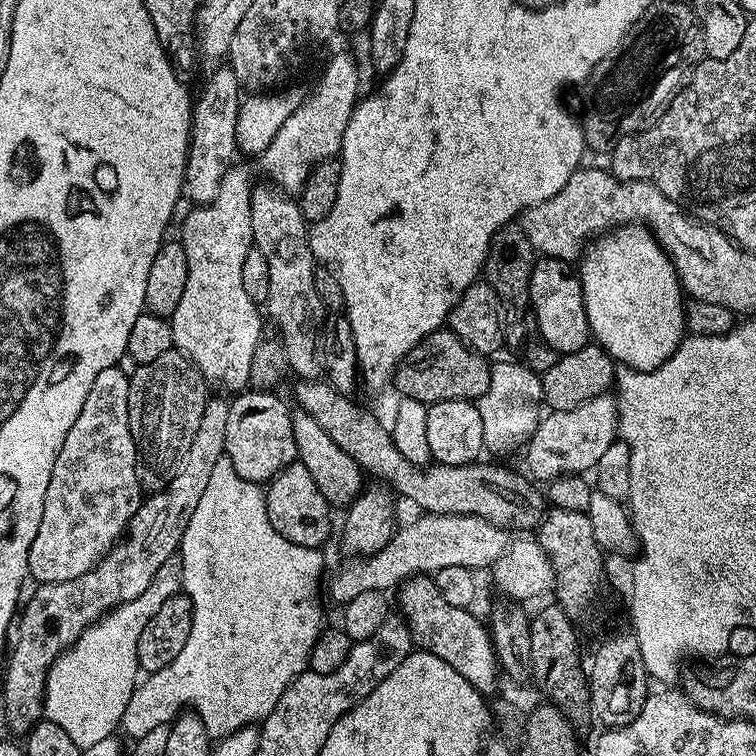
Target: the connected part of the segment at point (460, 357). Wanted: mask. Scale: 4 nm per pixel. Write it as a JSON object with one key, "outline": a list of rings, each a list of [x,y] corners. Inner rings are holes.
{"outline":[[[450,330],[432,332],[406,359],[396,365],[394,388],[403,398],[414,398],[423,404],[447,400],[479,400],[490,386],[492,369],[481,353],[473,352]]]}

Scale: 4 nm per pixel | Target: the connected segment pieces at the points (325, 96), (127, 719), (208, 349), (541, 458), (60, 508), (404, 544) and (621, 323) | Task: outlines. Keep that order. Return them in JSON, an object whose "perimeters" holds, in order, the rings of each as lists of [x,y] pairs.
{"perimeters":[[[[351,55],[348,56],[336,56],[325,66],[320,85],[312,97],[305,104],[303,101],[297,105],[290,118],[282,122],[282,130],[278,130],[274,142],[270,142],[268,149],[259,157],[261,166],[268,171],[267,179],[289,194],[299,193],[306,178],[310,178],[322,161],[340,155],[344,131],[361,95],[361,65]]],[[[222,455],[218,458],[218,463],[214,465],[214,470],[210,473],[210,482],[206,485],[206,490],[202,493],[202,498],[198,502],[198,507],[194,509],[194,514],[190,514],[190,526],[186,526],[186,534],[182,534],[178,559],[180,562],[180,587],[184,595],[188,596],[193,606],[193,621],[190,627],[190,636],[186,641],[186,646],[182,647],[178,656],[174,658],[164,669],[141,679],[137,683],[136,689],[130,694],[130,702],[126,702],[126,710],[120,719],[119,731],[132,736],[133,741],[142,739],[150,730],[158,730],[158,726],[163,724],[171,725],[177,715],[185,710],[191,710],[198,714],[202,726],[206,726],[209,737],[223,738],[234,734],[243,728],[251,728],[259,725],[278,706],[278,698],[308,668],[310,650],[314,650],[314,642],[318,642],[320,633],[326,627],[324,612],[316,605],[316,591],[321,591],[322,581],[325,579],[324,572],[324,552],[319,548],[303,548],[278,534],[274,526],[270,526],[270,518],[266,514],[266,502],[264,501],[265,489],[261,485],[250,482],[246,478],[240,477],[234,470],[230,458]]],[[[233,166],[229,168],[228,173],[222,178],[222,186],[215,198],[212,199],[212,202],[203,206],[193,207],[191,209],[193,212],[185,218],[184,225],[180,228],[178,243],[186,250],[188,277],[186,278],[186,290],[182,290],[182,299],[178,302],[178,310],[174,310],[174,314],[170,317],[172,342],[175,351],[182,353],[191,364],[194,364],[209,385],[221,384],[224,388],[236,388],[235,390],[243,389],[248,384],[250,362],[254,359],[254,346],[258,346],[262,335],[262,329],[260,329],[260,316],[262,320],[261,309],[254,302],[250,302],[250,297],[246,295],[246,289],[242,287],[242,262],[246,262],[246,254],[254,247],[252,243],[252,223],[250,222],[250,202],[252,201],[253,187],[253,181],[248,181],[247,170],[239,168],[239,166]]],[[[605,394],[590,402],[582,402],[582,406],[578,406],[574,410],[549,411],[541,419],[540,424],[526,441],[528,468],[537,476],[537,478],[535,477],[537,481],[547,482],[556,476],[569,474],[588,474],[595,469],[598,458],[602,458],[602,454],[606,454],[606,450],[610,450],[612,443],[618,439],[618,404],[613,397],[612,400],[610,397],[611,395]]],[[[120,366],[107,368],[102,370],[102,374],[98,374],[98,378],[94,378],[94,386],[90,386],[90,394],[86,394],[86,402],[82,402],[82,411],[78,413],[78,418],[74,418],[74,426],[70,426],[70,434],[66,434],[66,442],[62,442],[62,450],[58,450],[58,458],[54,462],[54,470],[50,474],[50,486],[46,486],[46,502],[42,506],[42,522],[38,526],[38,534],[34,538],[34,542],[30,542],[28,574],[33,581],[36,579],[37,585],[70,582],[70,578],[82,578],[82,574],[86,574],[92,569],[125,535],[128,522],[134,518],[134,514],[142,503],[140,480],[136,477],[136,447],[134,446],[134,438],[130,434],[129,373],[123,372],[122,369],[123,367]]],[[[420,514],[417,520],[412,520],[404,529],[393,531],[392,541],[378,554],[363,558],[345,559],[345,564],[336,573],[329,575],[326,580],[326,592],[337,606],[349,604],[354,598],[369,594],[387,593],[387,588],[397,589],[404,581],[417,574],[435,574],[441,572],[446,566],[466,566],[473,570],[491,569],[492,565],[508,549],[510,536],[497,524],[483,520],[477,516],[437,516],[435,514]]],[[[626,224],[603,233],[585,247],[578,275],[591,339],[617,365],[649,372],[672,357],[686,335],[686,296],[672,260],[647,227]]]]}

